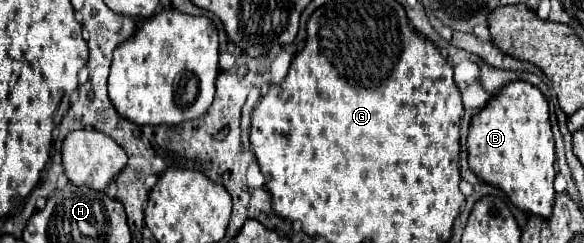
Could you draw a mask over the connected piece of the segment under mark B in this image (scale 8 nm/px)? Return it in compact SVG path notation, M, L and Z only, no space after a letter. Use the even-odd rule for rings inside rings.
M526 81L504 85L488 105L470 121L468 133L470 169L486 183L502 189L510 201L528 213L550 217L554 205L556 155L550 129L550 111L544 95Z

